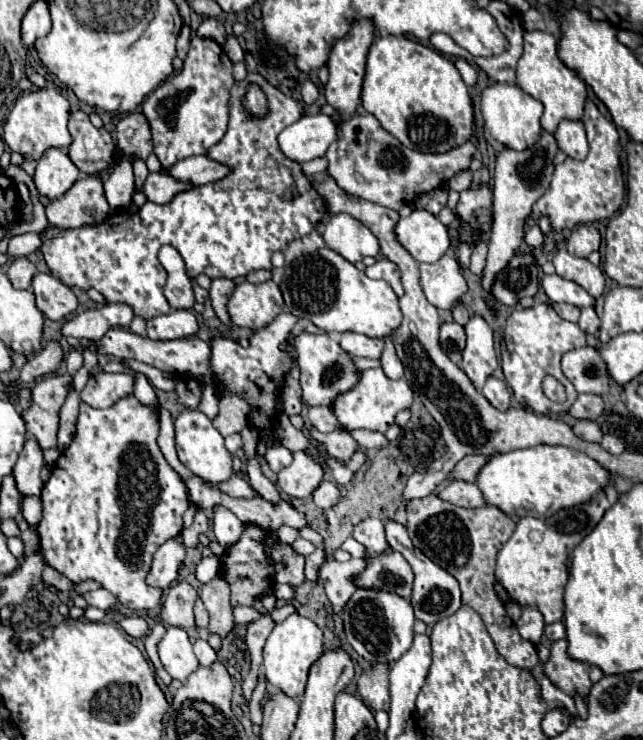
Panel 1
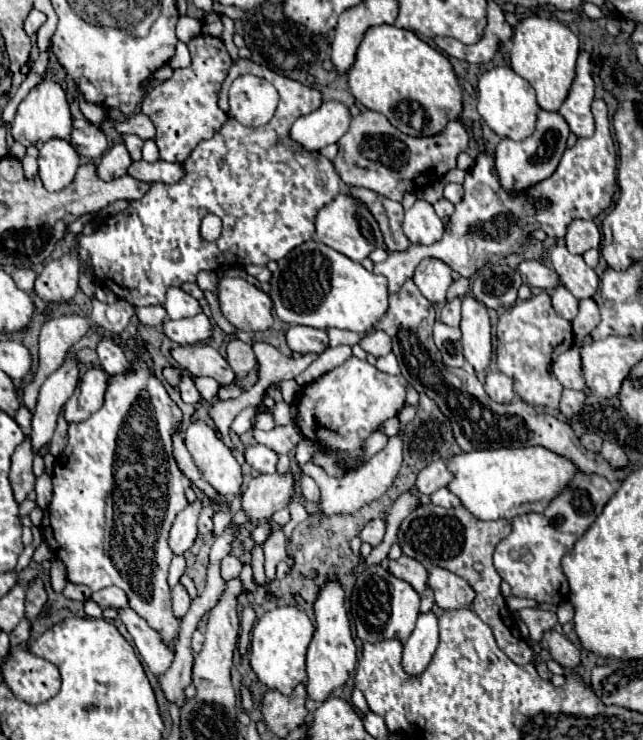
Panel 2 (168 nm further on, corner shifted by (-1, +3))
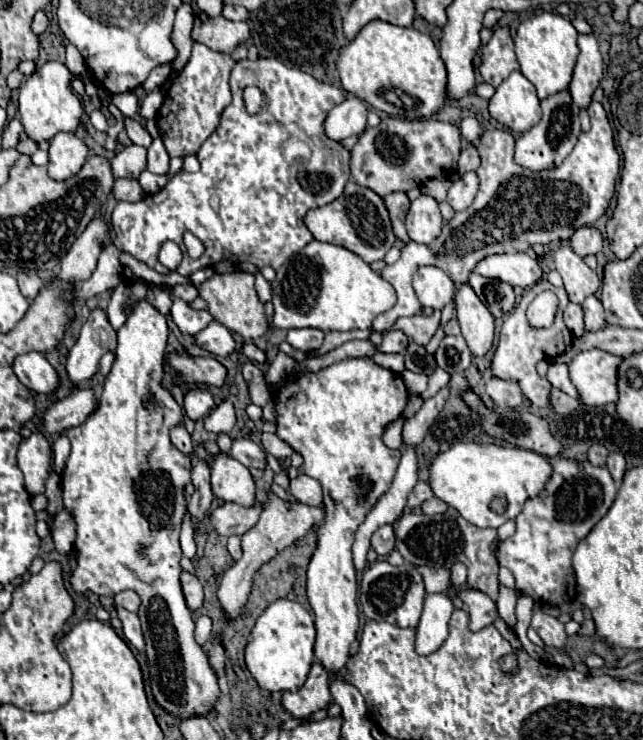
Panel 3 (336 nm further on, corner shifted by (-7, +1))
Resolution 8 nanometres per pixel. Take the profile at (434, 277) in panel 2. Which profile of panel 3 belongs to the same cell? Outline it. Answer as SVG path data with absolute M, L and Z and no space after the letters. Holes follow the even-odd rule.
M419 267L413 275L413 289L423 307L443 309L455 293L455 285L439 267Z

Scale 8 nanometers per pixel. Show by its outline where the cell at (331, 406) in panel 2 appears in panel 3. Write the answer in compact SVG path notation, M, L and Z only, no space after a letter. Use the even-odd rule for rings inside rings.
M367 357L367 359L343 359L343 361L333 363L333 365L325 367L325 369L319 369L317 373L299 373L293 381L285 383L283 387L279 387L279 389L275 391L275 409L277 409L277 421L275 421L277 431L275 431L275 435L277 435L279 439L283 439L287 445L291 445L293 451L297 451L297 453L303 457L303 465L299 467L299 473L317 479L319 485L321 485L321 489L323 489L323 511L325 511L325 517L323 517L323 523L317 527L317 547L315 547L315 551L313 551L313 555L311 555L311 559L309 559L309 565L307 565L307 599L309 599L309 605L311 605L311 609L313 609L313 615L315 615L315 629L317 629L315 657L317 657L319 663L323 663L323 667L329 669L331 673L341 673L341 669L345 667L345 663L347 663L347 659L349 659L349 647L351 647L351 643L353 643L355 637L357 637L357 629L359 629L359 617L357 617L357 615L359 615L359 609L357 609L357 575L355 575L355 567L353 567L353 563L351 563L351 543L353 543L353 539L355 539L357 527L363 523L365 515L375 507L375 503L379 501L379 497L389 489L389 485L391 485L391 481L393 481L393 477L395 477L399 459L401 459L401 451L389 449L389 447L383 443L381 435L383 435L385 427L387 427L391 421L395 421L395 419L401 417L401 413L403 413L403 409L405 409L405 405L407 405L407 397L409 397L409 393L407 393L407 389L405 389L405 383L403 383L401 375L399 375L399 373L393 373L393 371L389 371L389 369L385 369L385 367L379 367L379 365L377 365L373 359L369 359L369 357Z

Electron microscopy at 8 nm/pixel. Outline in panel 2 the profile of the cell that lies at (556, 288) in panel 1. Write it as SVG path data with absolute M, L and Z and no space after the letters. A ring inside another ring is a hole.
M527 259L527 261L523 261L519 265L519 271L525 275L525 279L527 279L527 283L531 287L539 287L543 291L551 291L551 289L561 285L561 279L559 279L557 271L547 267L547 265L543 265L541 261L529 261Z

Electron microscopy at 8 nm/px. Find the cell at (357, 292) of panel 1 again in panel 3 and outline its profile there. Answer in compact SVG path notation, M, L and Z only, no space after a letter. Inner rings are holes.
M311 241L277 271L273 287L273 325L279 329L317 327L321 331L369 329L375 315L395 305L395 289L359 255L345 247Z

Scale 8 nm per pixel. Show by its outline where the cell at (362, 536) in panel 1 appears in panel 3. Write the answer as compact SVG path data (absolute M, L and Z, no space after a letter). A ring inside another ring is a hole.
M391 525L379 527L371 537L371 547L377 551L379 557L387 557L395 549L395 533Z

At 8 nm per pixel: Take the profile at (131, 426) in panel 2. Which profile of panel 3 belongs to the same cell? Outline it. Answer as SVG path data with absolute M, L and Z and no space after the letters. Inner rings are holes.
M147 299L135 301L127 321L119 327L117 337L113 369L105 379L99 407L85 423L67 431L71 453L61 477L61 487L63 503L75 515L75 549L79 553L77 569L71 575L71 587L77 593L95 593L99 597L113 597L123 589L133 589L141 597L139 619L143 625L151 691L157 705L179 721L189 717L209 717L221 691L205 649L193 639L195 623L179 583L179 561L183 555L179 547L179 529L187 507L183 493L185 485L191 483L191 461L169 439L169 429L181 425L183 411L161 385L167 319Z

